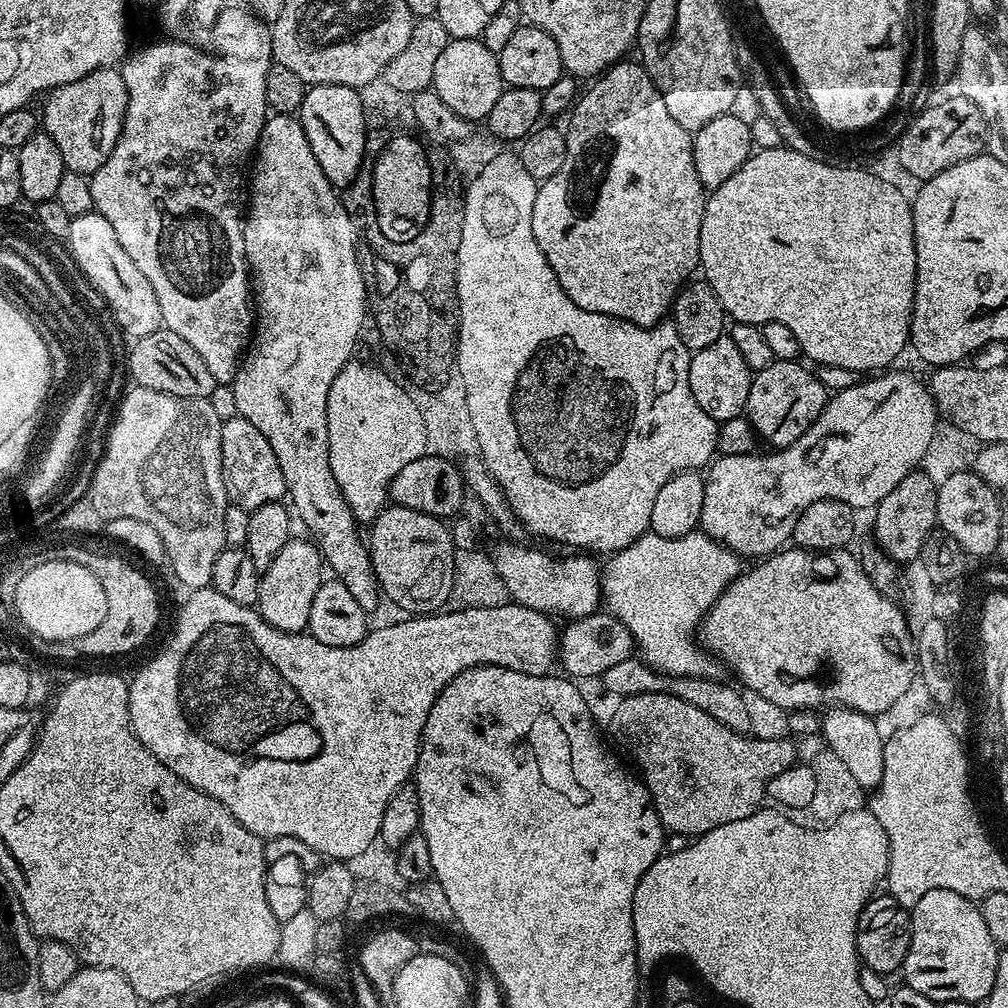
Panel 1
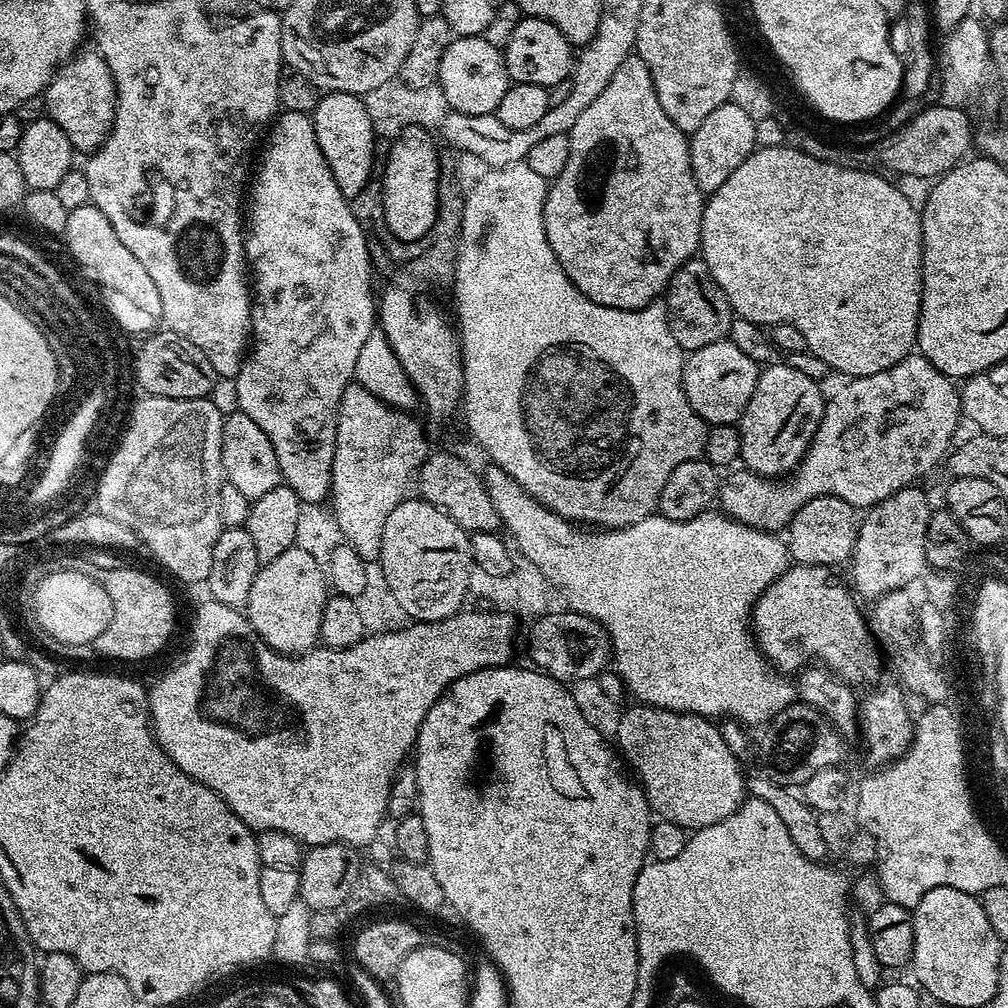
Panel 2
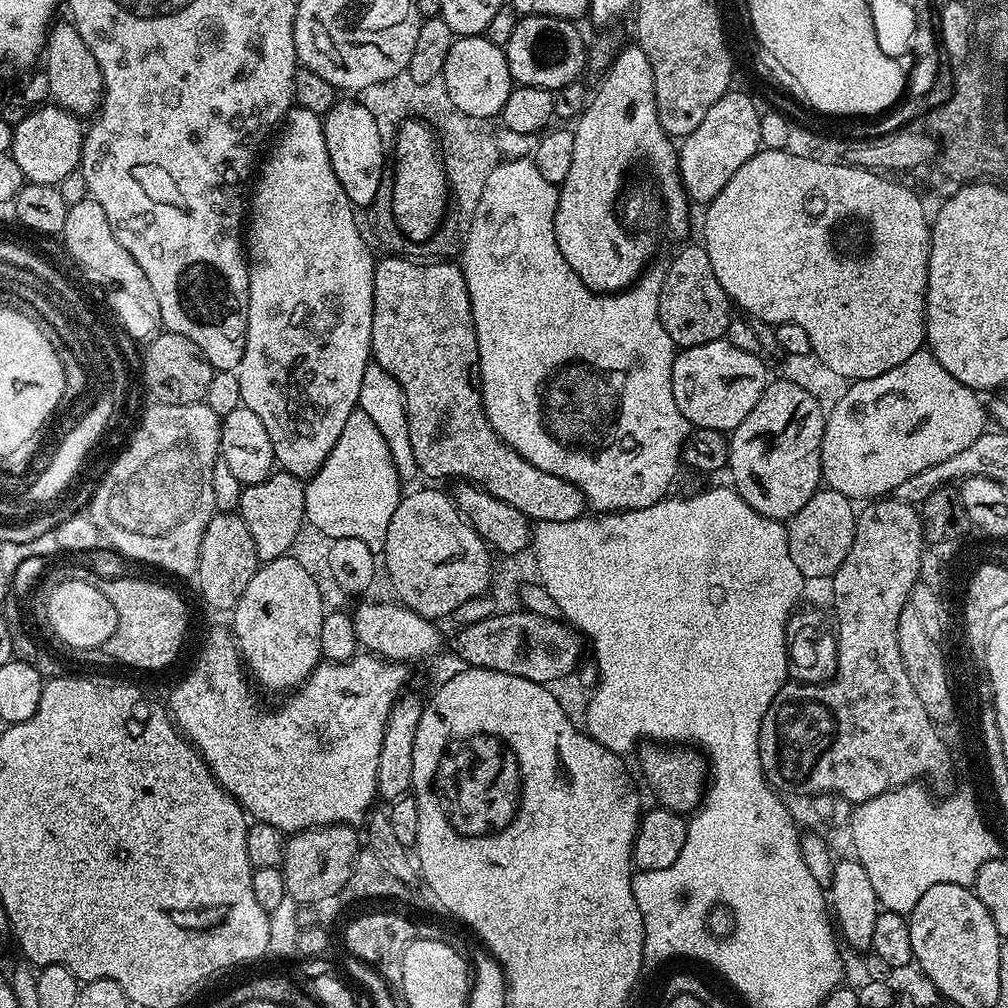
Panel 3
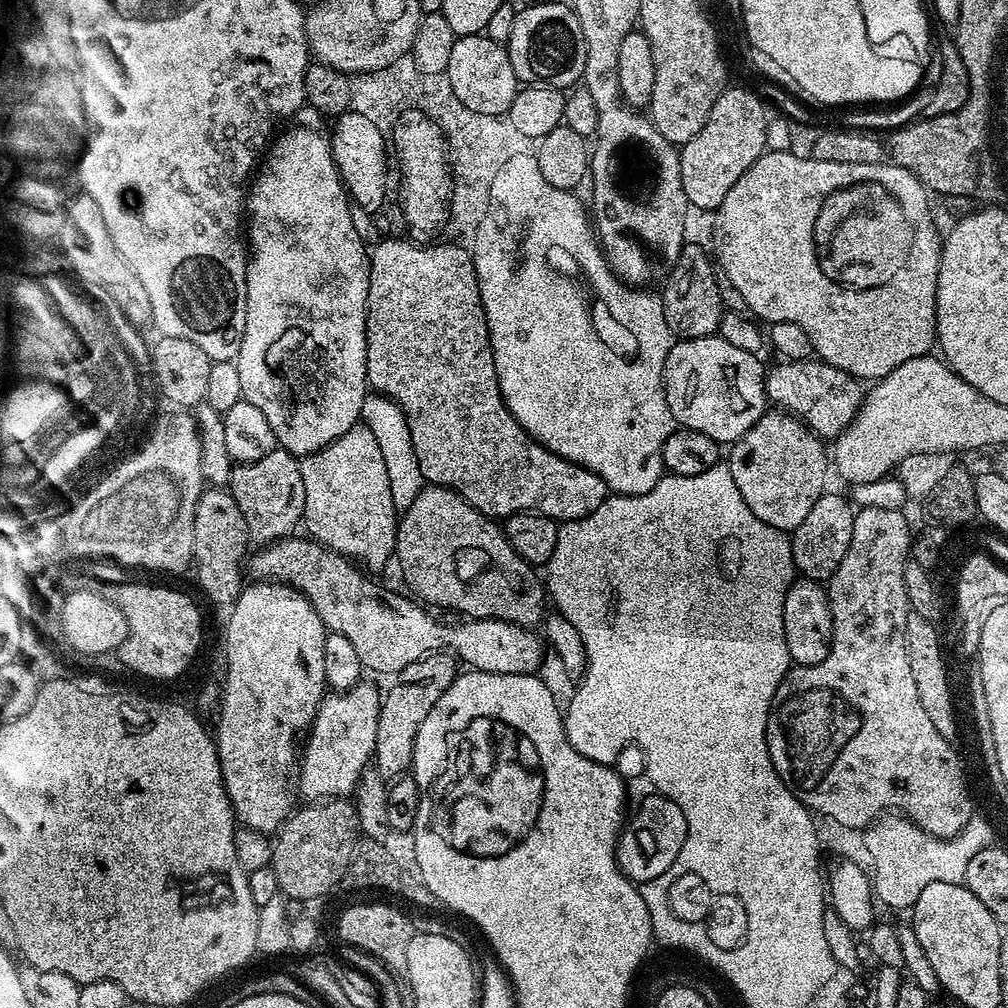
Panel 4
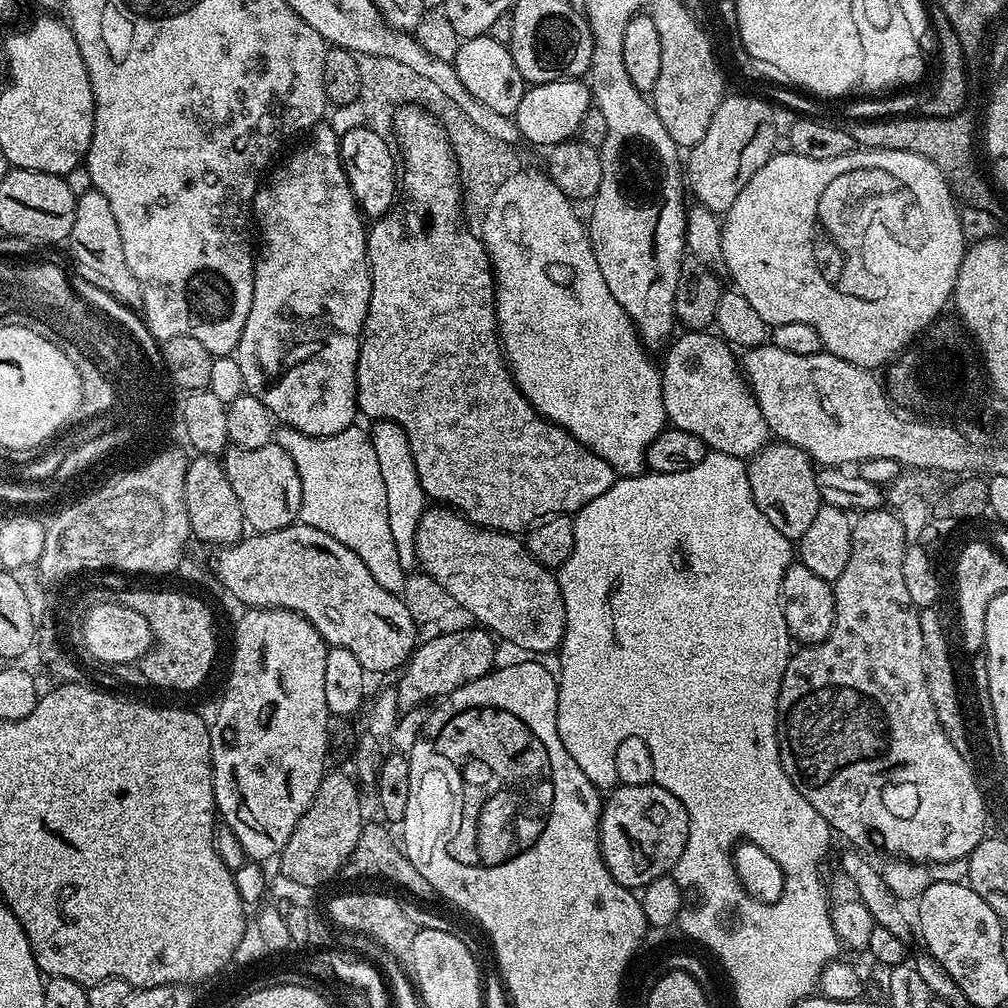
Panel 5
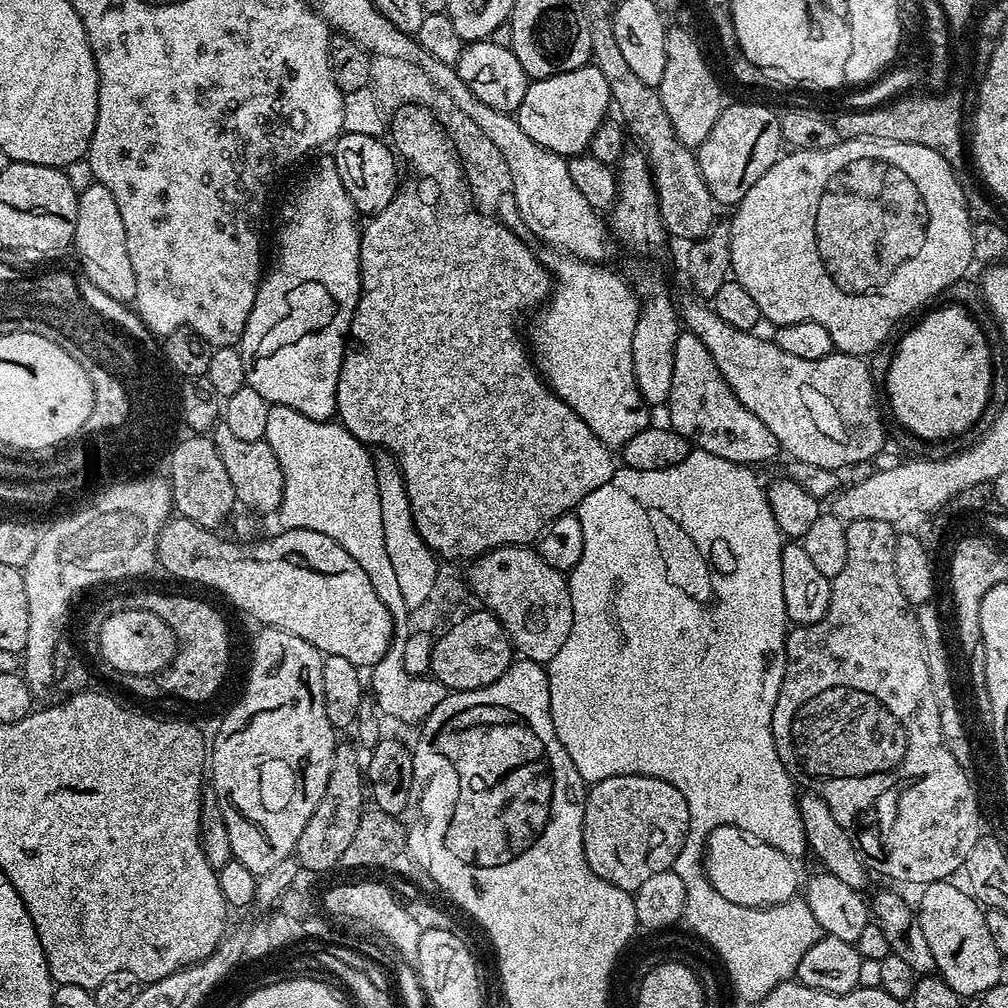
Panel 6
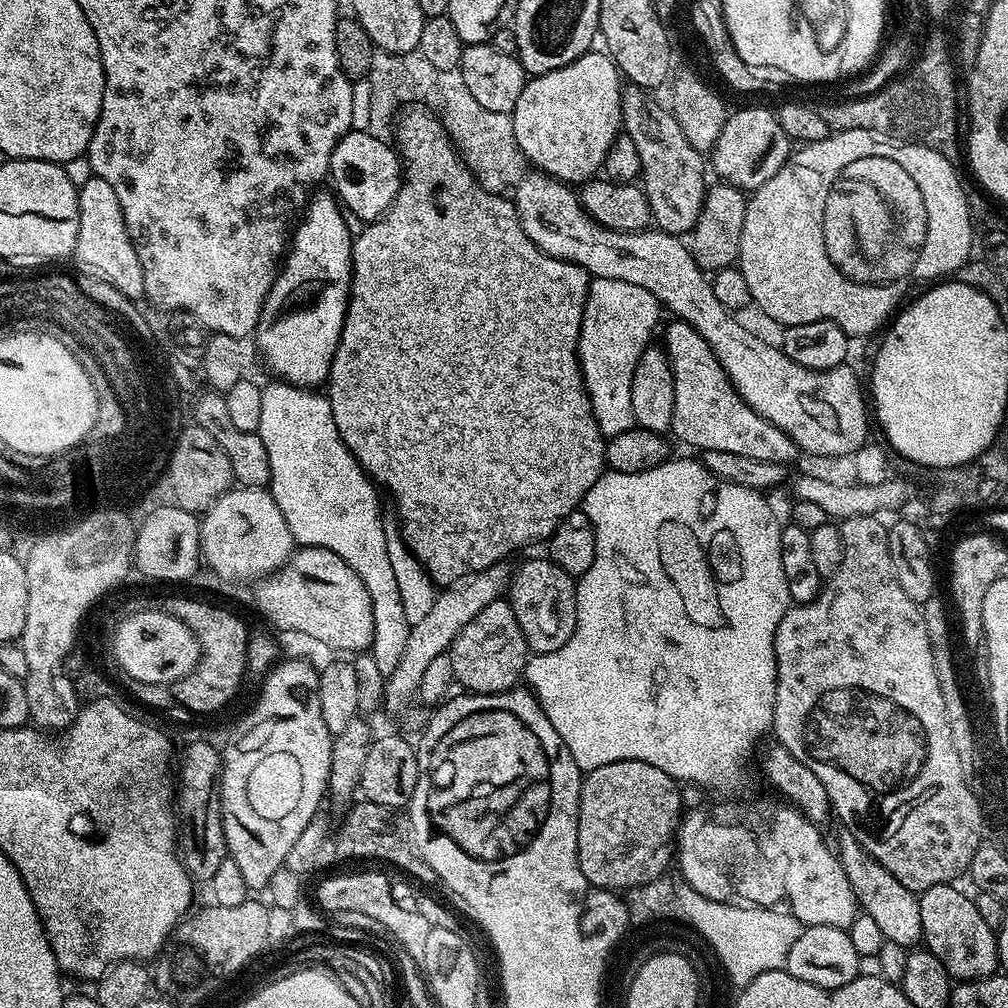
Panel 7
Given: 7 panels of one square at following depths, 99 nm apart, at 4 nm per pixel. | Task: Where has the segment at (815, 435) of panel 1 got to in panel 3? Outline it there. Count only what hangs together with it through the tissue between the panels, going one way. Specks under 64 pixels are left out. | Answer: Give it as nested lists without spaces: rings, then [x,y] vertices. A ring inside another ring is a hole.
[[[921,350],[910,354],[910,358],[906,358],[906,362],[902,362],[902,366],[894,366],[894,370],[886,370],[886,374],[878,374],[878,378],[866,378],[865,380],[857,380],[849,383],[848,388],[840,396],[840,401],[827,413],[824,422],[824,433],[822,434],[822,446],[820,447],[820,475],[823,483],[827,487],[833,488],[838,494],[848,497],[853,502],[868,502],[873,498],[884,498],[892,494],[896,486],[906,482],[906,478],[911,478],[914,474],[921,474],[930,466],[936,466],[940,462],[946,462],[954,454],[958,454],[960,450],[965,450],[966,446],[970,446],[975,439],[986,431],[984,425],[984,416],[986,420],[986,408],[980,405],[977,389],[968,388],[962,382],[958,382],[958,378],[954,378],[950,374],[950,370],[946,370],[935,358],[931,352]]]

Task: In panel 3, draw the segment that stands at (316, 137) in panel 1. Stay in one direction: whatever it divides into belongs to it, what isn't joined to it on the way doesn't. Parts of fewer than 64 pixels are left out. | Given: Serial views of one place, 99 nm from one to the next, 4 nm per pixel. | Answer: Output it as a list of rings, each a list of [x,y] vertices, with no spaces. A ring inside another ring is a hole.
[[[340,98],[330,111],[324,113],[322,119],[330,166],[334,166],[334,174],[338,174],[342,190],[346,190],[346,198],[357,209],[371,209],[374,194],[378,194],[378,182],[382,182],[382,170],[386,167],[386,145],[382,134],[378,134],[374,114],[370,114],[370,110],[366,110],[366,106],[359,99]]]

